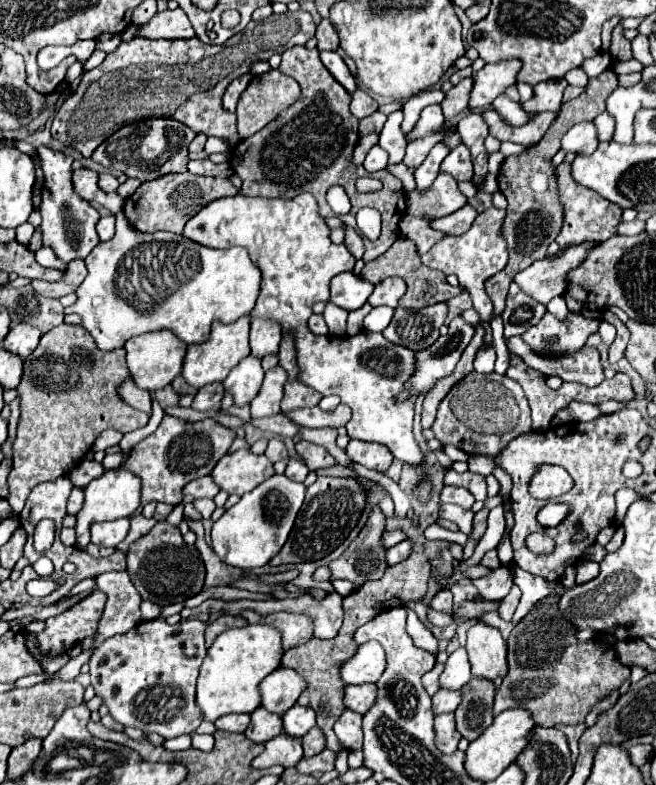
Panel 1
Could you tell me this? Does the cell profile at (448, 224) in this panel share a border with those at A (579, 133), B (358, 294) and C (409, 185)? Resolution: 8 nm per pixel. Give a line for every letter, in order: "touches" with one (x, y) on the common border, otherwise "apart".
A: apart
B: apart
C: apart

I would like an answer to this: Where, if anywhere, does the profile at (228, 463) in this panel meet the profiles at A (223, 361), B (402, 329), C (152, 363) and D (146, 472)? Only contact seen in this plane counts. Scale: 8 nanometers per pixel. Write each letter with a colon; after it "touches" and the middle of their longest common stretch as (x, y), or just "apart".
A: apart
B: apart
C: apart
D: touches (216, 463)

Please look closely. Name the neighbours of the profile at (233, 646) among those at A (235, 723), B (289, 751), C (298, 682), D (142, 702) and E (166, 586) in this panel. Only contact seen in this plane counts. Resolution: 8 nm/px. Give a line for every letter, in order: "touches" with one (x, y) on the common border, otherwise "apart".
A: touches (231, 713)
B: apart
C: touches (259, 684)
D: touches (196, 685)
E: apart

